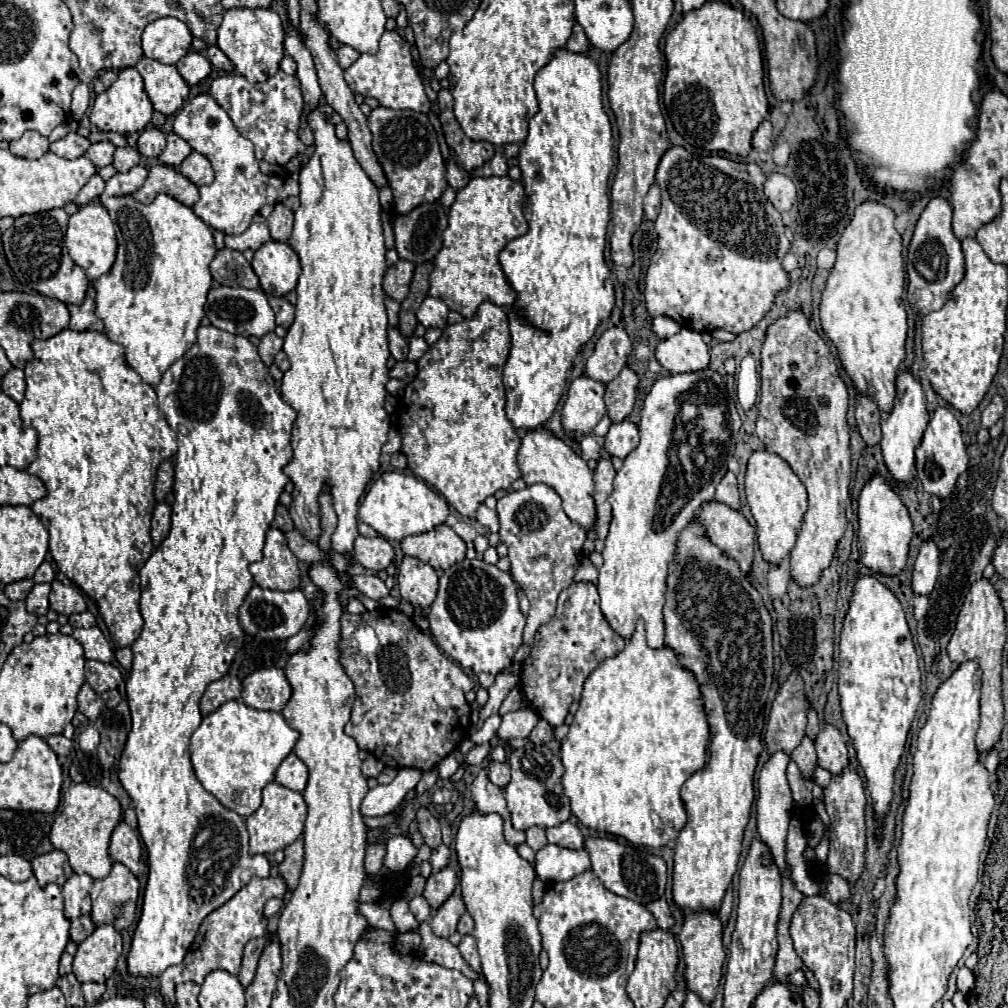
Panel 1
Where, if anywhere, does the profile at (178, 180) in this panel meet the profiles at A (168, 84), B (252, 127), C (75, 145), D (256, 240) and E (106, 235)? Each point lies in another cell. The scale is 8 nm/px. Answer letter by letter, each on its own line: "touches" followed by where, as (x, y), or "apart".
A: apart
B: apart
C: apart
D: apart
E: apart

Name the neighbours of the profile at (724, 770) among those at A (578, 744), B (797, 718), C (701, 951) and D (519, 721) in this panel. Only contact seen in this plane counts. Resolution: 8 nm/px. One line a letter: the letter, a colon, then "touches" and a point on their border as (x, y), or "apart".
A: touches (708, 727)
B: touches (762, 733)
C: touches (700, 911)
D: apart

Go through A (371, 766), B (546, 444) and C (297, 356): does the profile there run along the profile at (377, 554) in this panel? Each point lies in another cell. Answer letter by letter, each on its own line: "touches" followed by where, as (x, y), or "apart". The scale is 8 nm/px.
A: apart
B: apart
C: touches (353, 545)

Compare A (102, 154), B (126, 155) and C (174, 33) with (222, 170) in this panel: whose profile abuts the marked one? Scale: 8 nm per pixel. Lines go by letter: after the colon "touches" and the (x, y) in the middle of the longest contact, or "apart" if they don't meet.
A: apart
B: apart
C: apart

